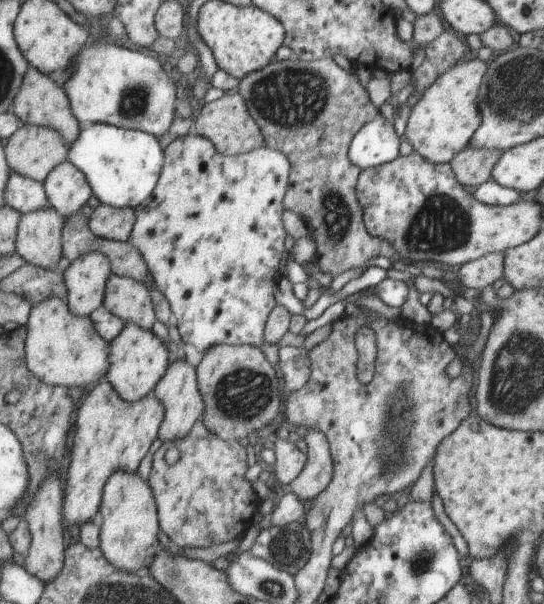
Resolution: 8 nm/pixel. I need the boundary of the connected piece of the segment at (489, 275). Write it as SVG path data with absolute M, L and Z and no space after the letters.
M503 252L487 254L463 264L456 273L459 282L465 287L482 290L495 283L503 275Z

